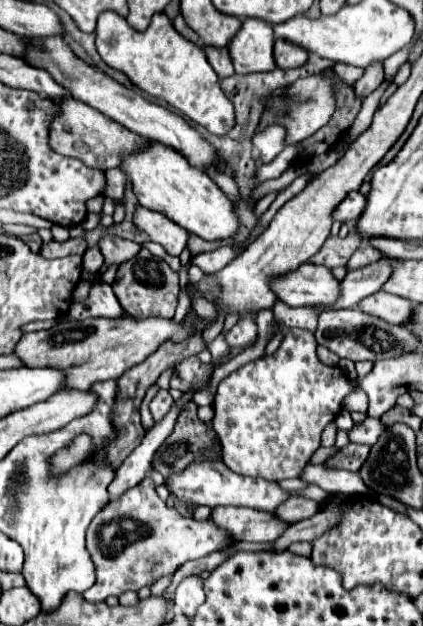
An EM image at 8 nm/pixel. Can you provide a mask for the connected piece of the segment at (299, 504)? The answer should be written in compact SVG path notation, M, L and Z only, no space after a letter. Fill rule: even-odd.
M289 497L285 503L281 503L273 513L283 521L283 523L293 523L301 521L307 517L313 517L317 513L317 501L305 499L305 497Z

